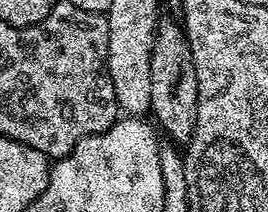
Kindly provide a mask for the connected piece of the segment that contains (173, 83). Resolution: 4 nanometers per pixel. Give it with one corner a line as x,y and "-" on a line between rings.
167,17
159,18
154,52
152,53
152,97
149,114
153,122
167,135
174,145
186,145
196,129
196,109
198,108
198,82
196,65
192,61
190,46
181,22
174,23

